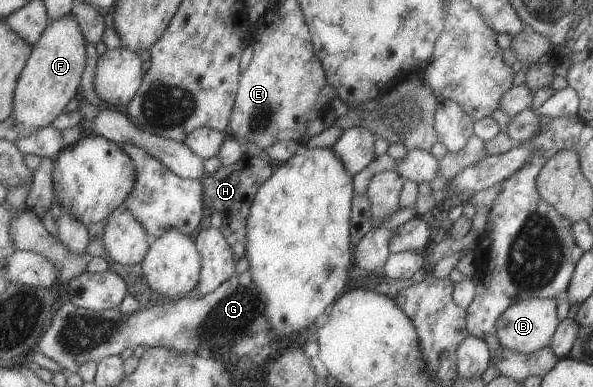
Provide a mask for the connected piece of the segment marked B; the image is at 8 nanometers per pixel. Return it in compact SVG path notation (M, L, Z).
M555 298L519 300L508 306L495 322L495 334L500 346L521 354L531 354L535 350L547 347L558 323L555 317L555 300Z

